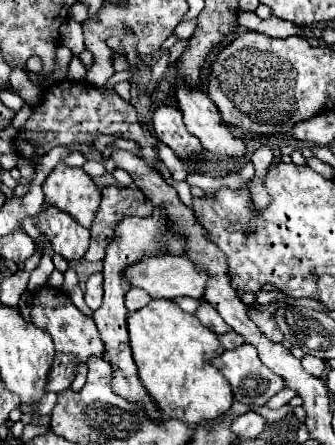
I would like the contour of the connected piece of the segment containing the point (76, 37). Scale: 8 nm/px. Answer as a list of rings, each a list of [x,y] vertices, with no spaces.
[[[68,20],[60,30],[60,40],[64,46],[72,50],[74,56],[78,56],[84,50],[84,36],[82,36],[82,24]]]

